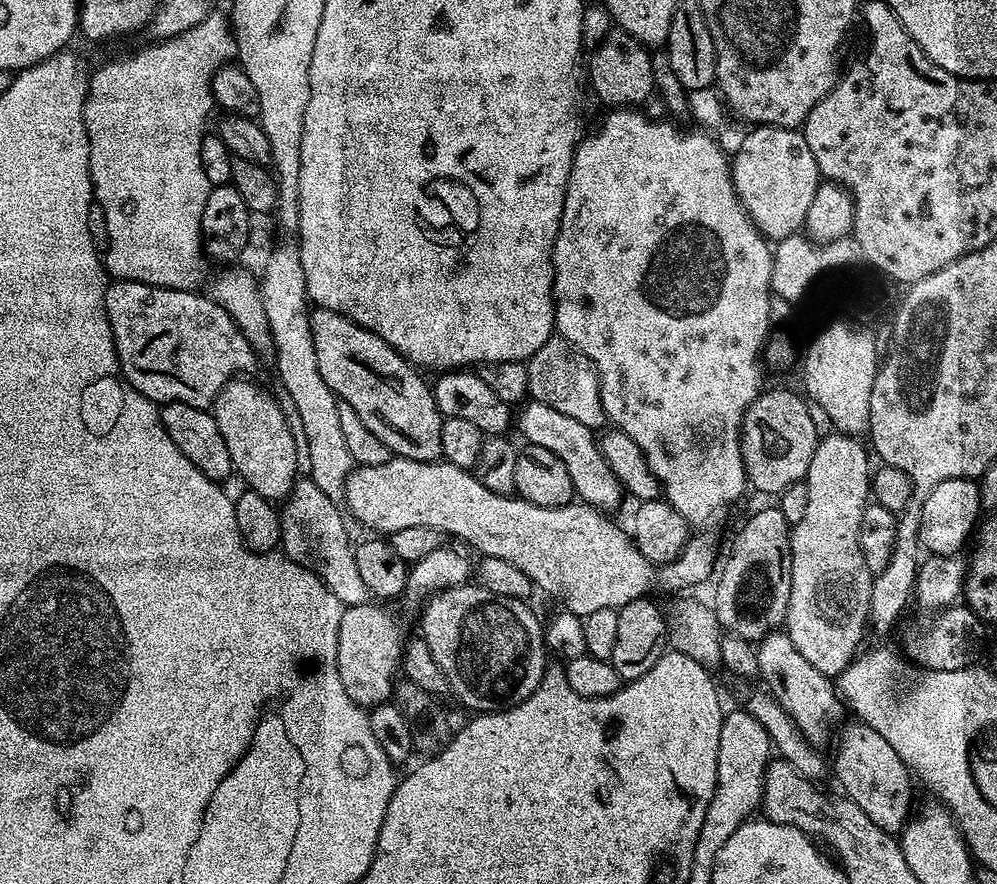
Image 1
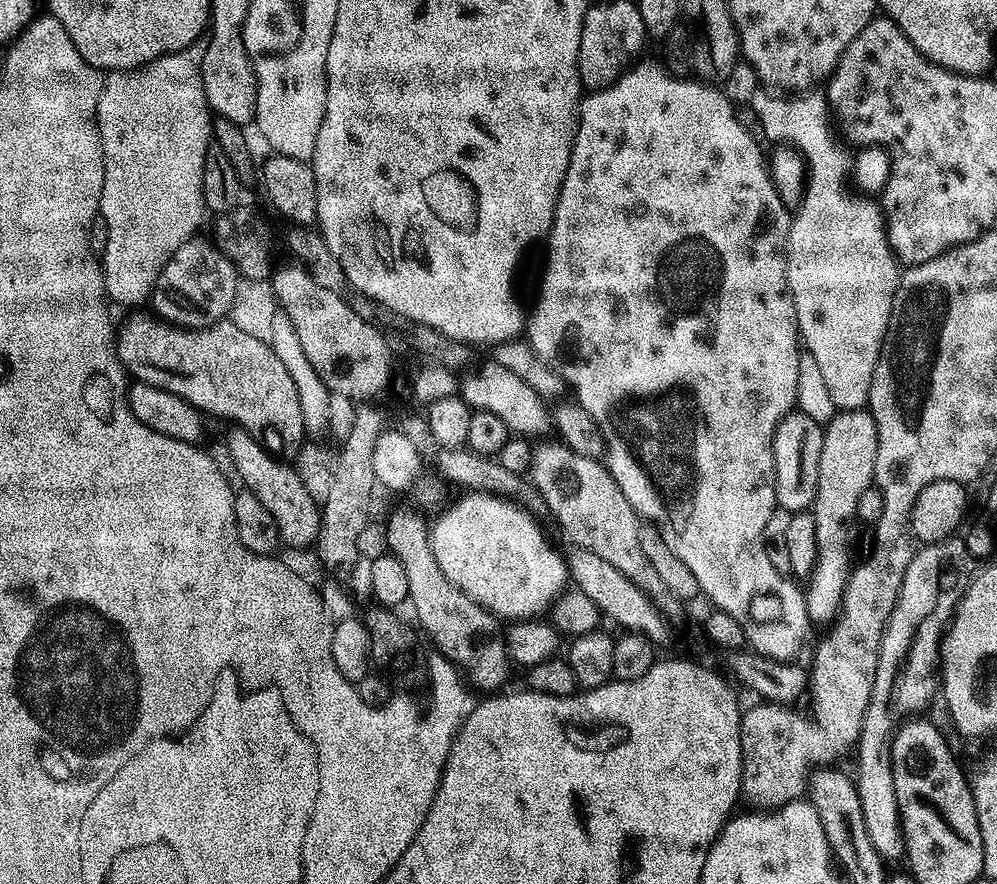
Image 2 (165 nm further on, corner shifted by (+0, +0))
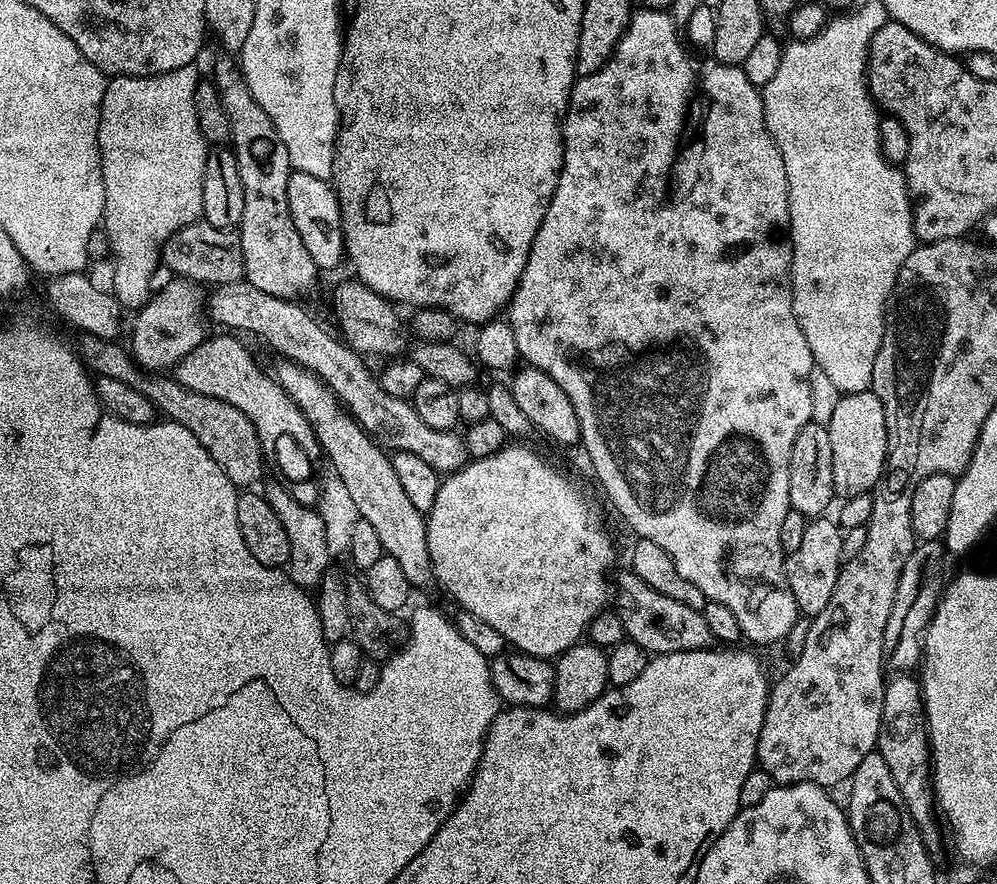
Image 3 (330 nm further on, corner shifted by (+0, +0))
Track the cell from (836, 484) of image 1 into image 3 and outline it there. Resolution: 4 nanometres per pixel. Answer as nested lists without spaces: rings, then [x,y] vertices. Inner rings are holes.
[[[871,390],[841,395],[827,430],[830,434],[836,496],[848,500],[856,495],[871,493],[884,473],[884,463],[888,457],[888,435],[882,402],[878,402]]]

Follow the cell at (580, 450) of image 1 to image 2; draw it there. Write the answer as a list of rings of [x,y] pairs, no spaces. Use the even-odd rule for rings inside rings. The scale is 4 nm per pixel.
[[[489,362],[484,366],[482,364],[476,371],[463,377],[462,399],[475,411],[498,414],[498,418],[506,422],[509,433],[520,438],[547,437],[544,435],[550,432],[554,424],[546,400],[518,378],[517,374],[512,374],[506,367],[495,362]]]

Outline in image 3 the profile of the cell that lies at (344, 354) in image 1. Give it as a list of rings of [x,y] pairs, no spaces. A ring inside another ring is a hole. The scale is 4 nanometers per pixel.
[[[220,55],[224,56],[217,58],[210,79],[220,93],[222,110],[226,110],[226,118],[232,123],[230,144],[236,153],[238,174],[244,187],[242,218],[238,225],[244,280],[283,300],[304,298],[300,296],[306,295],[316,284],[318,269],[306,246],[302,246],[302,234],[294,230],[294,218],[290,218],[290,202],[286,198],[286,182],[294,171],[290,154],[286,154],[278,130],[268,121],[266,110],[262,110],[254,94],[250,94],[239,63],[231,55]]]

